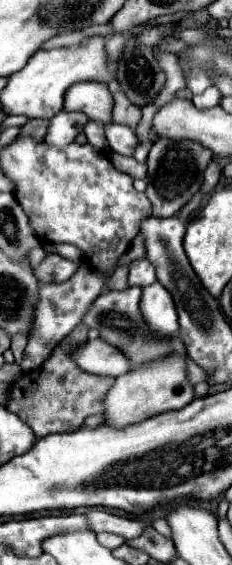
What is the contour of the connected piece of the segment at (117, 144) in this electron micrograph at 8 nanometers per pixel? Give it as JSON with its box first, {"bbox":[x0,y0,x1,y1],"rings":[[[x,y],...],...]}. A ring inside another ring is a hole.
{"bbox":[105,122,139,156],"rings":[[[115,122],[105,126],[105,136],[107,136],[109,148],[123,156],[131,156],[135,146],[139,144],[139,140],[131,128],[127,128],[123,124],[115,124]]]}

